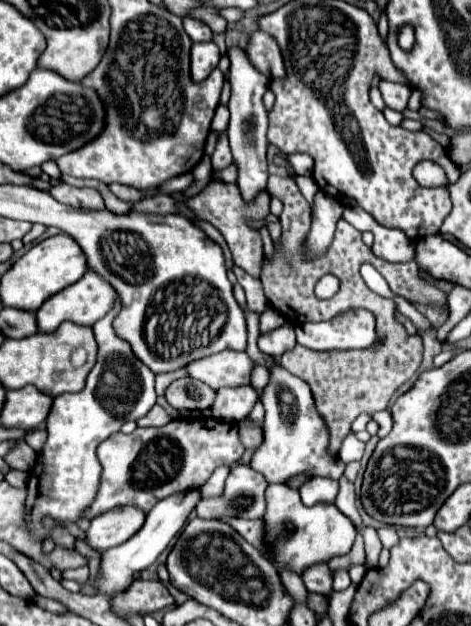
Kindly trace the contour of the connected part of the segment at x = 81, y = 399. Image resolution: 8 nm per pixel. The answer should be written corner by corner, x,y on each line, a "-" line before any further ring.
115,299
113,309
93,325
95,341
99,345
97,363
91,369
85,389
79,393
67,393
65,397
55,397
49,417
47,417
47,443
37,453
35,477
31,479
29,495
25,501
25,521
29,531
37,539
45,539
51,535
57,545
73,547
75,539
65,529
43,529
41,517
51,515
57,521
77,521
83,517
83,509
93,501
99,485
101,465
97,461
95,449
101,441
121,429
125,421
137,421
143,417
157,399
155,393
155,373
139,361
127,345
113,329
113,319
119,315
121,299

